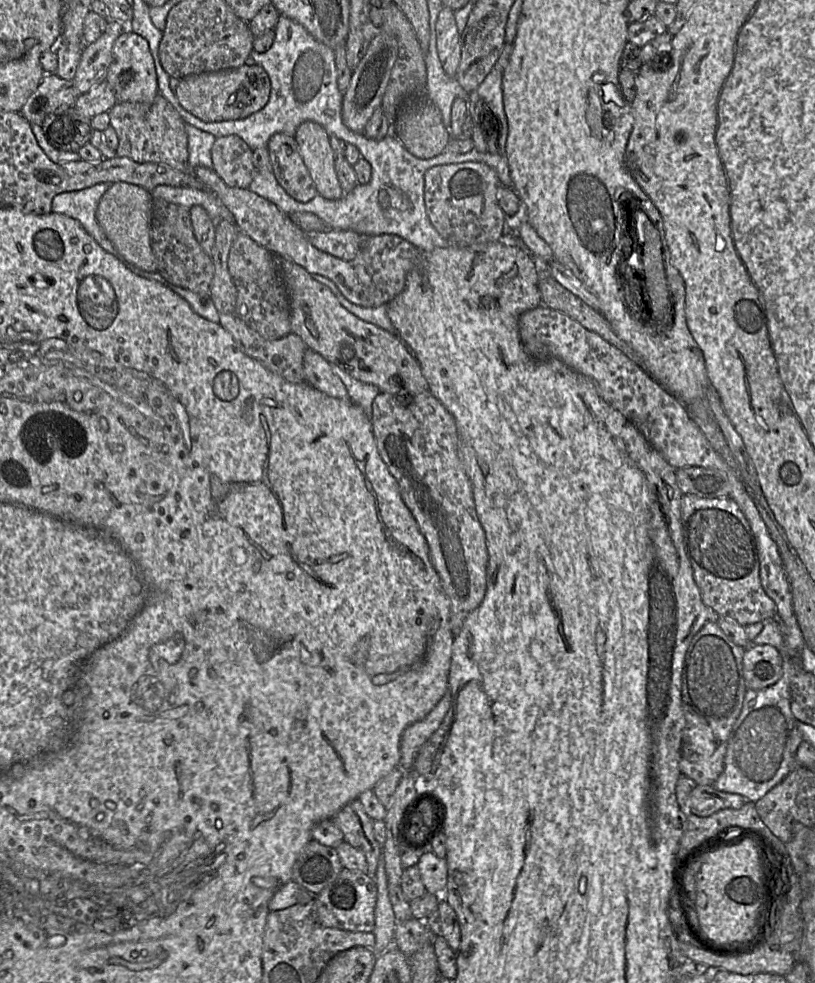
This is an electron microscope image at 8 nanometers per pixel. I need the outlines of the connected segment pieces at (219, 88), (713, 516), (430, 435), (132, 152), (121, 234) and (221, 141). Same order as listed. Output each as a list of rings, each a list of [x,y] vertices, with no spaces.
[[[249,62],[228,70],[204,72],[180,79],[175,96],[181,106],[205,122],[244,119],[261,110],[269,101],[271,82],[267,72]]]
[[[683,494],[681,517],[694,579],[705,606],[718,617],[731,618],[743,627],[752,623],[775,620],[776,605],[765,593],[760,582],[757,541],[737,503],[730,497],[703,498]]]
[[[380,392],[373,401],[370,420],[379,455],[396,479],[400,496],[428,544],[431,563],[449,601],[449,624],[454,637],[466,617],[484,599],[488,565],[485,532],[476,514],[470,480],[458,454],[459,439],[455,419],[430,393],[419,394],[405,402],[399,396]]]
[[[161,94],[148,103],[117,102],[108,112],[110,127],[118,138],[117,157],[137,163],[164,164],[178,171],[189,170],[186,123]]]
[[[116,182],[102,195],[95,215],[105,236],[125,261],[146,272],[157,271],[156,258],[150,247],[152,199],[151,193],[140,186]]]
[[[239,136],[216,138],[212,149],[212,169],[229,187],[248,188],[258,171],[252,162],[253,150]]]

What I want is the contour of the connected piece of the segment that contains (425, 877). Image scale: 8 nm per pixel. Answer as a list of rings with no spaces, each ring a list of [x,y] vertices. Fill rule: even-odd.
[[[425,850],[417,862],[426,892],[441,895],[447,884],[447,862],[437,857],[431,850]]]

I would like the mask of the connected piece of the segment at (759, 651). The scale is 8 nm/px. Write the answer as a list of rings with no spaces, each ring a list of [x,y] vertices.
[[[749,645],[743,657],[746,690],[761,690],[782,676],[782,656],[771,645]]]

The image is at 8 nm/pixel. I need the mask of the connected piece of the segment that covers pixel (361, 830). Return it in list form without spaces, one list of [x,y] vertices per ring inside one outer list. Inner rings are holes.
[[[359,799],[341,808],[331,820],[340,829],[345,842],[360,850],[368,864],[368,874],[375,878],[381,847],[373,834],[373,820],[366,814]]]

